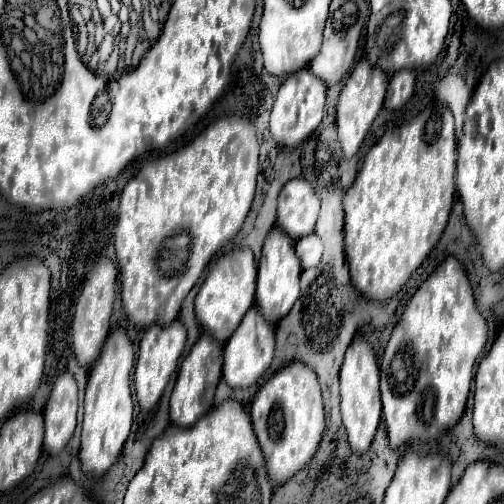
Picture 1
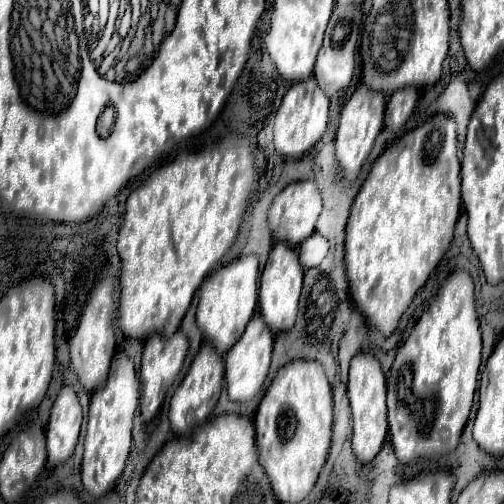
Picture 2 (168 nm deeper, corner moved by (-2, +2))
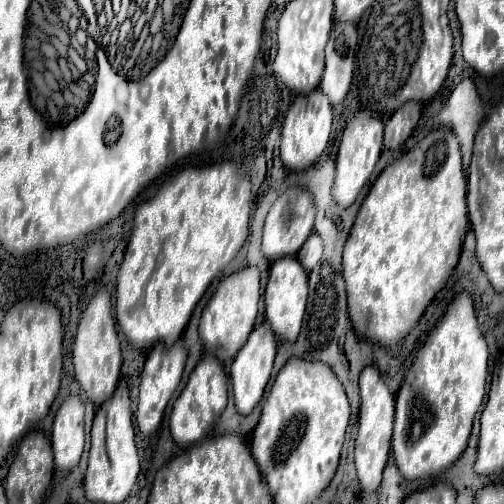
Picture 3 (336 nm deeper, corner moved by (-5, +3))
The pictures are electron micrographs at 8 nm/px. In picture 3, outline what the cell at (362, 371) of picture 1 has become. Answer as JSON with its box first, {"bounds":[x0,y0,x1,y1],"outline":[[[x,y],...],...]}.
{"bounds":[356,366,394,494],"outline":[[[366,366],[360,376],[360,418],[358,418],[358,436],[356,436],[356,472],[358,482],[364,494],[376,494],[382,482],[382,470],[390,454],[390,438],[394,424],[394,396],[384,384],[376,366]]]}

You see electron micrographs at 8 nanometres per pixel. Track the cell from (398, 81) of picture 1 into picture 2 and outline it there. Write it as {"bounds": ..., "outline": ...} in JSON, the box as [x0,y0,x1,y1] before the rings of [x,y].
{"bounds":[385,87,417,131],"outline":[[[415,87],[395,91],[387,103],[385,127],[399,131],[405,125],[405,121],[409,119],[409,115],[413,113],[415,103],[417,103],[417,89]]]}

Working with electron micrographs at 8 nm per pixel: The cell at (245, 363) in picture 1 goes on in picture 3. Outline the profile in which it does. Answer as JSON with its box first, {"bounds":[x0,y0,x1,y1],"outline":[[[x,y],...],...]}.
{"bounds":[230,322,276,416],"outline":[[[264,322],[258,328],[252,330],[248,342],[240,348],[240,352],[236,354],[234,362],[232,362],[232,370],[230,370],[230,378],[232,378],[232,392],[234,392],[234,400],[236,400],[236,410],[238,414],[246,416],[252,412],[252,408],[260,402],[264,388],[270,380],[270,372],[274,366],[274,356],[276,356],[276,336],[272,332],[272,328]]]}

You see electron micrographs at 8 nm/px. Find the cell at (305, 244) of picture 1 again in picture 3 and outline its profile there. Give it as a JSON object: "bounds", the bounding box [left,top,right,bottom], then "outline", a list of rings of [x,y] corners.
{"bounds":[296,234,322,272],"outline":[[[312,234],[304,242],[304,246],[300,248],[300,252],[296,256],[298,256],[300,264],[310,272],[318,264],[318,260],[322,258],[322,238],[318,234]]]}

